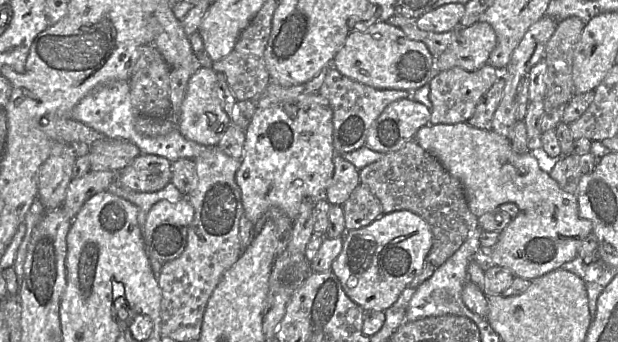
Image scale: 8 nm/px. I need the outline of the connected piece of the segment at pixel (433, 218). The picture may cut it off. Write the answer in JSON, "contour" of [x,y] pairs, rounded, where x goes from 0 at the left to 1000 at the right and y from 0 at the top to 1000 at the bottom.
{"contour":[[[670,404],[646,439],[626,447],[615,468],[584,494],[581,518],[583,535],[592,541],[613,582],[621,626],[646,614],[665,617],[696,661],[699,722],[683,792],[660,839],[675,842],[696,813],[775,664],[773,637],[759,614],[746,532],[727,509],[710,468],[689,444]]]}

